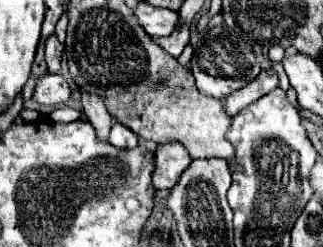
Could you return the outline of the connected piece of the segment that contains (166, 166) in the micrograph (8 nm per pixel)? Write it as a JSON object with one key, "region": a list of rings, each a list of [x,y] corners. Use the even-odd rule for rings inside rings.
{"region":[[[166,143],[156,149],[156,171],[152,175],[154,189],[172,189],[178,177],[188,169],[190,155],[178,143]]]}

